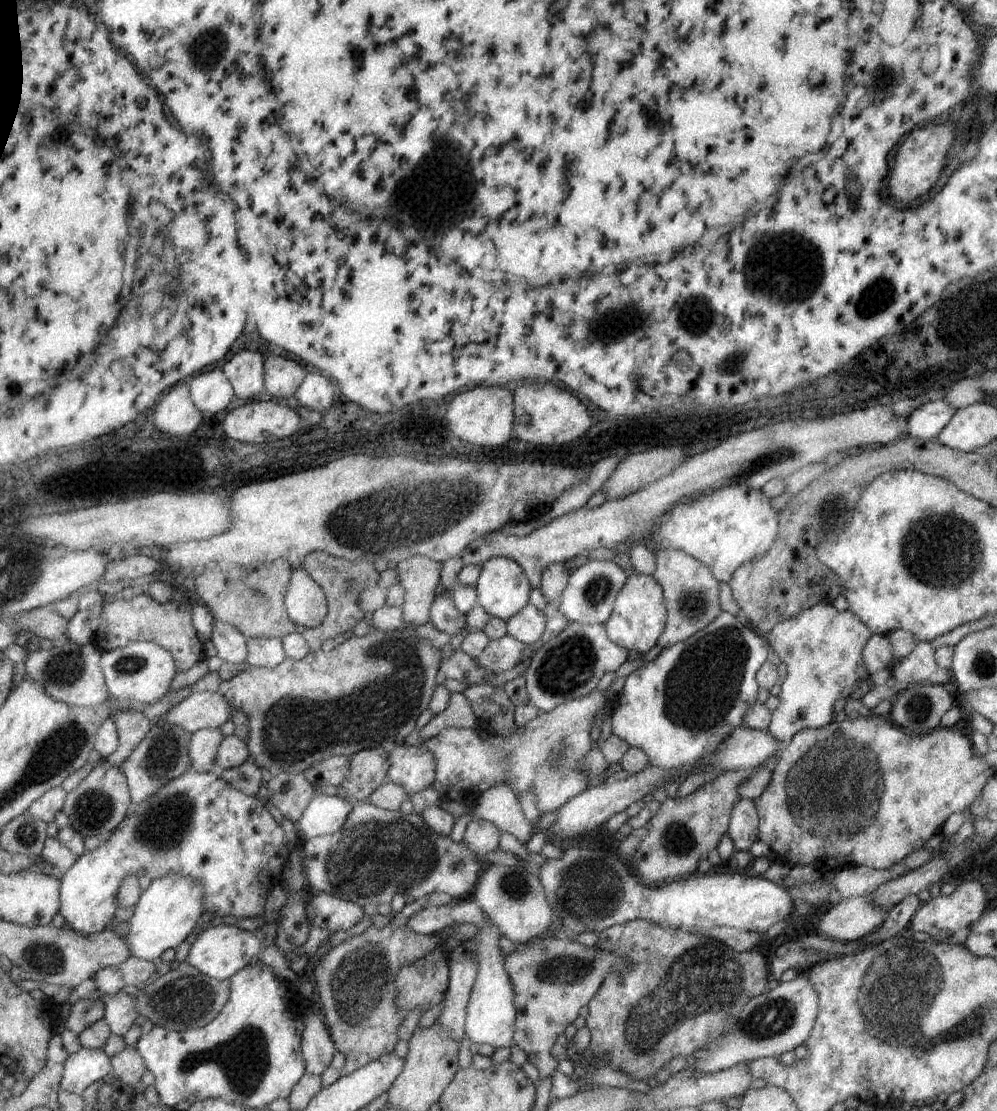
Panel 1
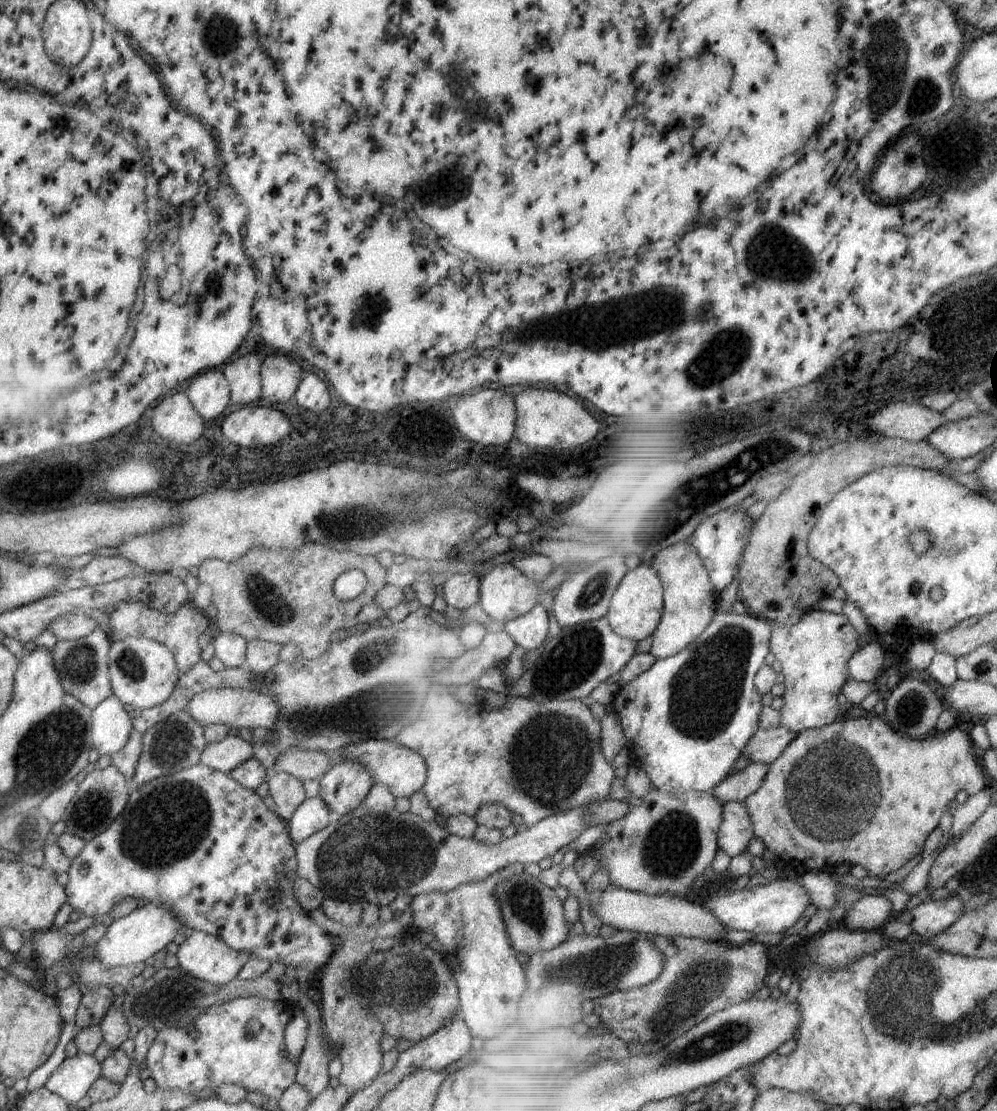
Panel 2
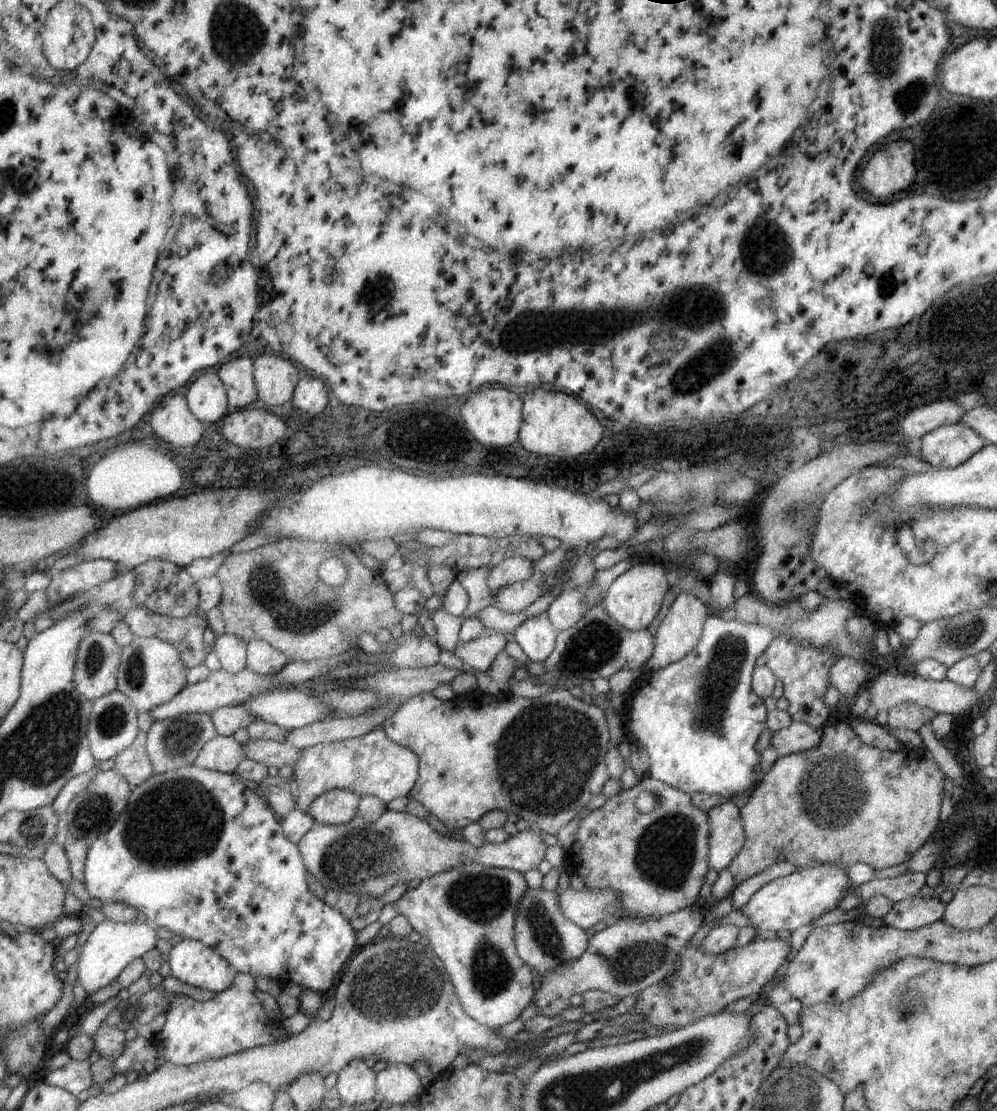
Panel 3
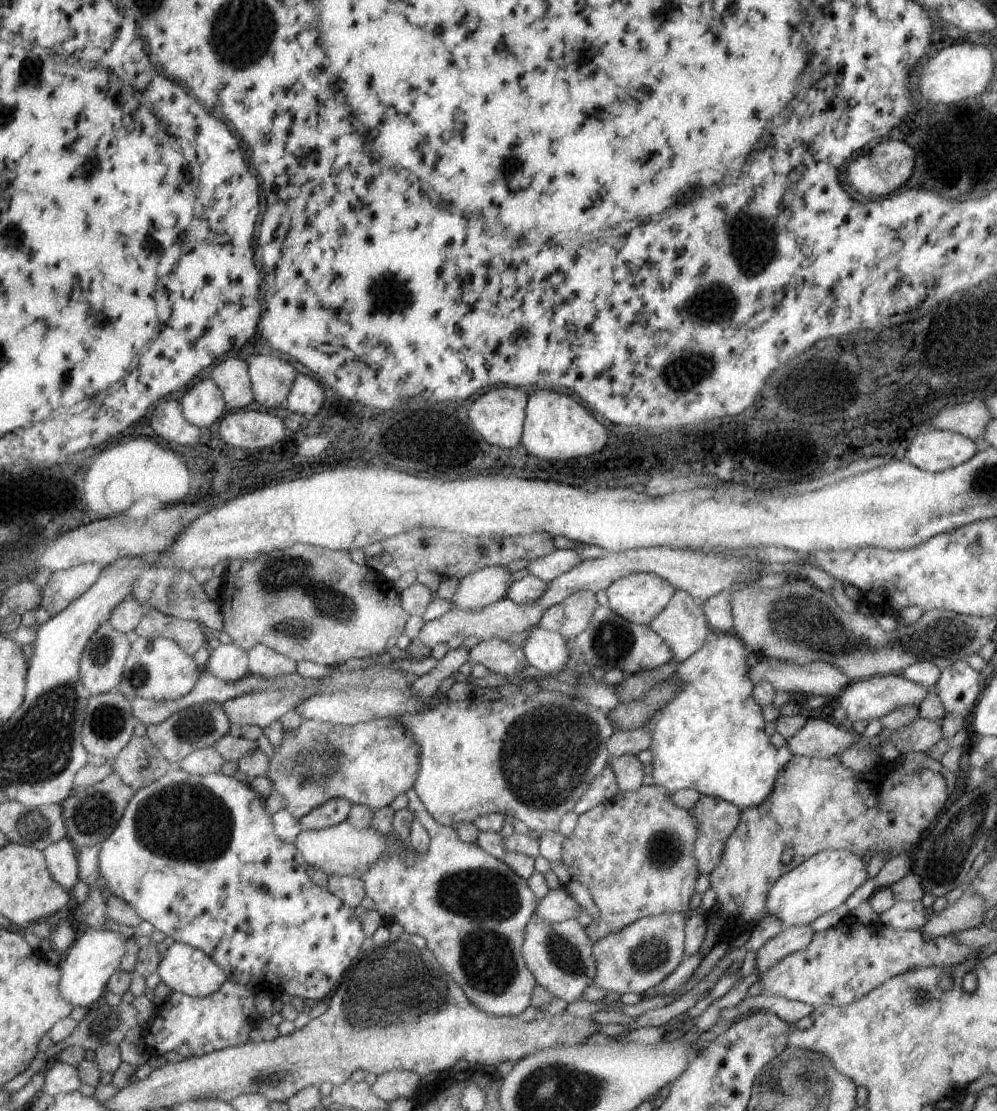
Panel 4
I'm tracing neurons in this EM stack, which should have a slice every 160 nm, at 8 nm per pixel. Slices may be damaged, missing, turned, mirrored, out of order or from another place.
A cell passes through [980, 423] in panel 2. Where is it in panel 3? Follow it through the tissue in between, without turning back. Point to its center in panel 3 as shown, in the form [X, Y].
[949, 446]

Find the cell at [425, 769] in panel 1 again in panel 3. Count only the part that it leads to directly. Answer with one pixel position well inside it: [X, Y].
[372, 765]

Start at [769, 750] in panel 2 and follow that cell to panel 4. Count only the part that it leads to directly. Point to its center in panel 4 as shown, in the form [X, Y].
[819, 739]

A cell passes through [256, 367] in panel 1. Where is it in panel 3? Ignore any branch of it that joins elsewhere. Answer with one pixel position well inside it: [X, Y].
[238, 376]

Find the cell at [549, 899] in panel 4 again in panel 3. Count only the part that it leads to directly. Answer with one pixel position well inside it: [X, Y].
[586, 908]

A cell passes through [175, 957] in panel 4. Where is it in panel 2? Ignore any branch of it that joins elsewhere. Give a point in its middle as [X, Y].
[203, 956]

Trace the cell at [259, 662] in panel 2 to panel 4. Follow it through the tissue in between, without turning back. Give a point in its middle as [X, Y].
[262, 661]

